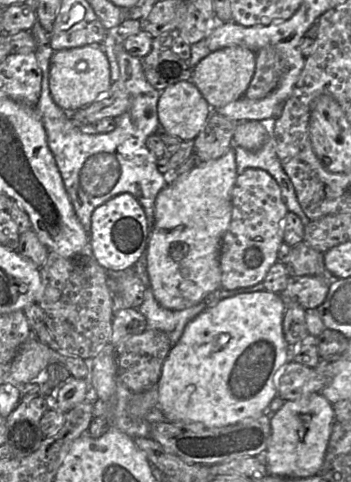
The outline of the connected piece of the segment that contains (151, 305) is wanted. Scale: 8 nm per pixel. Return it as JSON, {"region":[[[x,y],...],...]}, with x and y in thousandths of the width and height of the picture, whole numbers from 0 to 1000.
{"region":[[[419,515],[379,552],[379,558],[416,598],[410,624],[390,641],[419,664],[419,685],[467,689],[481,699],[493,720],[516,701],[530,674],[564,651],[590,641],[590,633],[573,624],[524,643],[484,643],[462,637],[442,620],[427,587],[419,562]]]}

